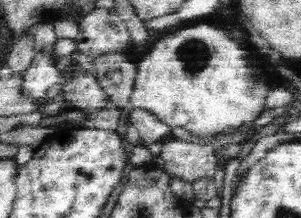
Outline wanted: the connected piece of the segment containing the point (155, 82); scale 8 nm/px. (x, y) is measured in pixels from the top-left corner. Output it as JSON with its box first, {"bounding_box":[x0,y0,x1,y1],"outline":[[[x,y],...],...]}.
{"bounding_box":[123,22,268,137],"outline":[[[200,22],[175,29],[153,41],[151,49],[143,53],[137,62],[137,79],[130,103],[123,108],[123,113],[131,109],[146,109],[157,119],[171,128],[183,127],[185,131],[197,137],[221,137],[243,131],[245,125],[259,119],[265,111],[267,101],[268,78],[259,78],[255,72],[255,63],[251,62],[249,49],[243,48],[226,31],[216,24]]]}

